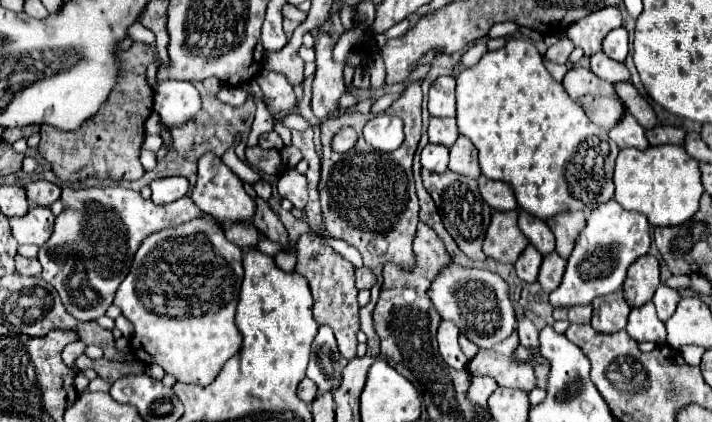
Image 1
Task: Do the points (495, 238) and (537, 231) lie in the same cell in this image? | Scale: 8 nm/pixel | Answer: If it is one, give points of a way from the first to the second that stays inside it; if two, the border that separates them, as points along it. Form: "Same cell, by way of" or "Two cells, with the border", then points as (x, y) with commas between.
Two cells, with the border (518, 209), (517, 223), (520, 227), (520, 230), (524, 233), (524, 236), (528, 238), (529, 243)

